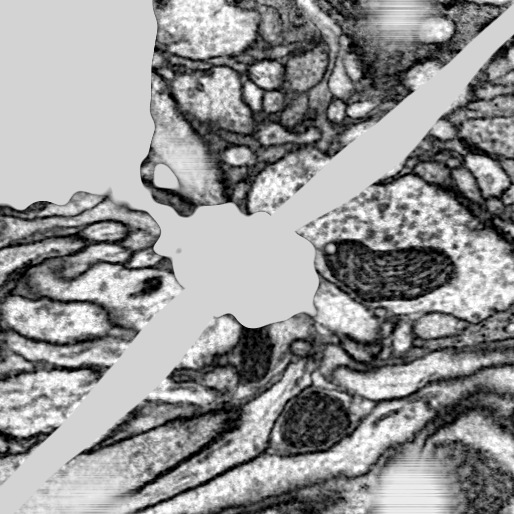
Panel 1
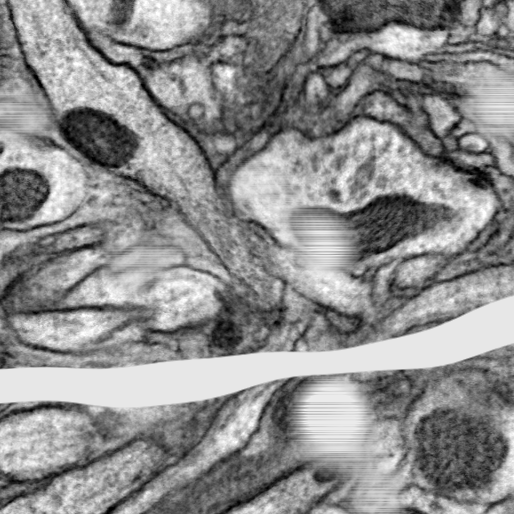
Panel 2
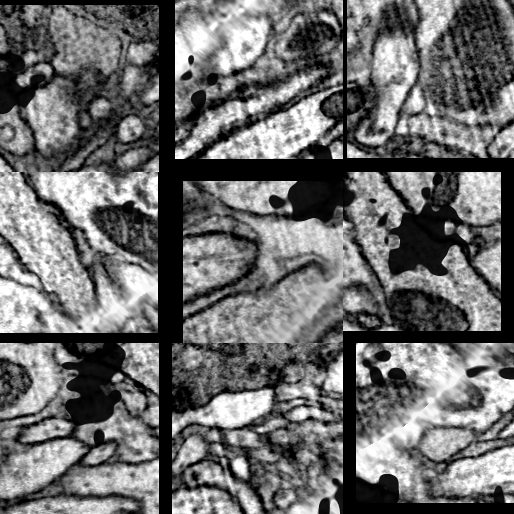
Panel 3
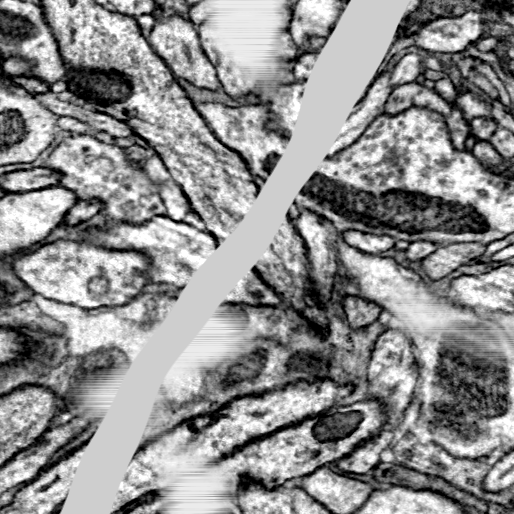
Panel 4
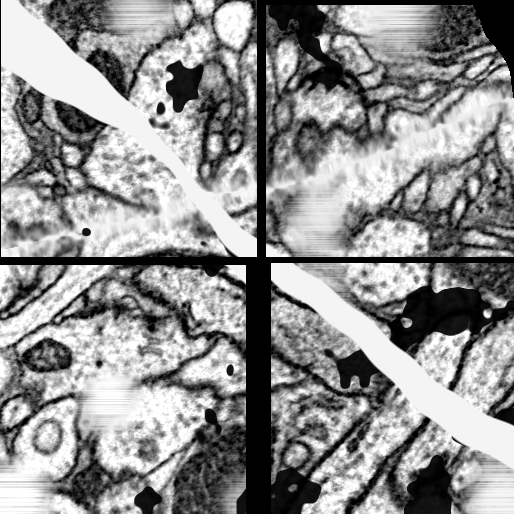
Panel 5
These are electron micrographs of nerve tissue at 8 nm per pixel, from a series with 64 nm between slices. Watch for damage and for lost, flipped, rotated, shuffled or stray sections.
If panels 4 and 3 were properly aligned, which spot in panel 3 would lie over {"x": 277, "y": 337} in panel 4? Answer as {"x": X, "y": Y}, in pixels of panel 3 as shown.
{"x": 270, "y": 13}

